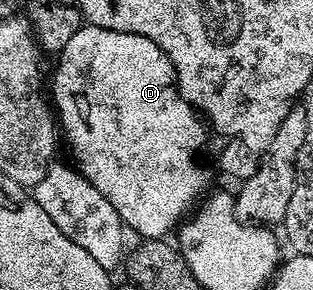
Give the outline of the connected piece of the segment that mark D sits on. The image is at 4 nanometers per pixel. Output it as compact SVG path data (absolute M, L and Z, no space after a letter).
M84 24L78 32L74 32L70 44L62 48L57 62L60 63L57 64L56 75L52 78L50 98L54 103L59 125L62 127L63 137L65 134L69 144L72 145L72 154L76 157L75 169L110 202L111 207L118 212L124 226L131 233L133 230L134 233L141 234L139 237L144 240L167 239L168 233L171 230L173 233L179 227L185 215L201 201L205 193L204 185L208 182L208 174L200 167L200 153L204 150L204 141L207 140L209 131L206 129L205 119L180 95L180 89L176 87L176 73L166 52L162 52L162 48L154 44L154 40L146 40L146 36L138 36L130 32L114 32L110 28L98 28L91 24Z

